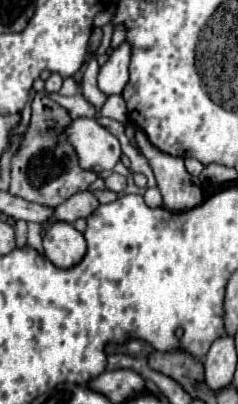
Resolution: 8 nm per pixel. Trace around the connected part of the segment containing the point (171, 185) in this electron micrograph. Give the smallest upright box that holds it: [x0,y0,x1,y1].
[134,126,202,212]

